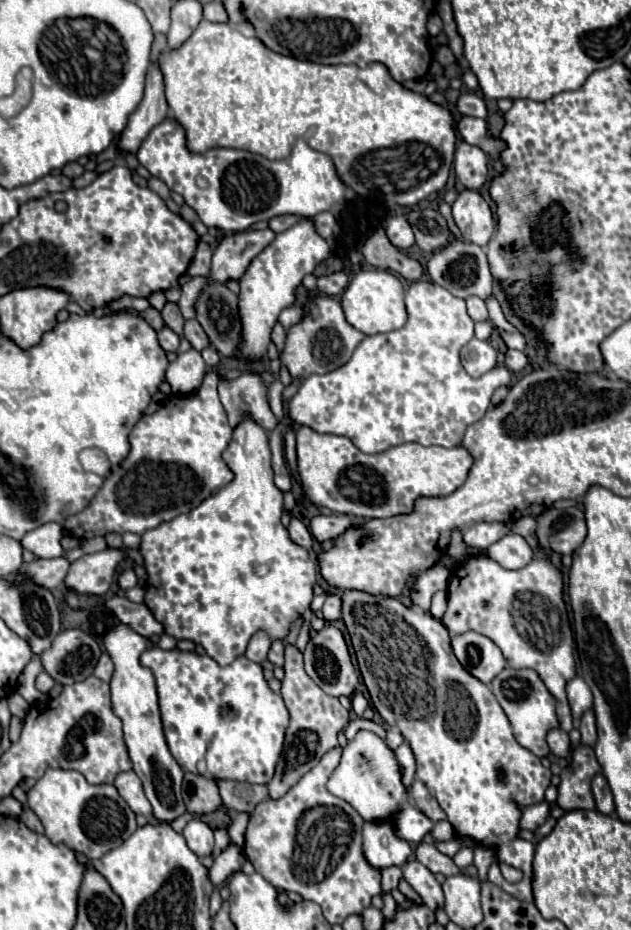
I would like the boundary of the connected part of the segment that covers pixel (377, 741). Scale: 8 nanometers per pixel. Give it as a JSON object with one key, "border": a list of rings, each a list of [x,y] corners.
{"border":[[[358,731],[358,735],[348,741],[342,749],[338,767],[326,783],[326,789],[350,803],[364,821],[392,823],[396,835],[408,843],[420,843],[422,837],[434,827],[434,823],[412,803],[408,787],[402,783],[402,765],[398,763],[396,753],[376,733]]]}

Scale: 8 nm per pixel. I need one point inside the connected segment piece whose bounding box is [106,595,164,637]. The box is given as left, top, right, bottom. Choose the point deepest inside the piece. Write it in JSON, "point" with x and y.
{"point":[137,615]}

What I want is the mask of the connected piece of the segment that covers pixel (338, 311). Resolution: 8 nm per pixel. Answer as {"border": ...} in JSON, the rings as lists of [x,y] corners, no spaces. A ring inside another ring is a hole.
{"border":[[[312,295],[304,303],[302,321],[286,329],[286,343],[280,353],[280,361],[290,371],[292,379],[304,381],[312,373],[328,373],[342,367],[352,357],[362,339],[364,335],[344,319],[344,311],[338,299]]]}

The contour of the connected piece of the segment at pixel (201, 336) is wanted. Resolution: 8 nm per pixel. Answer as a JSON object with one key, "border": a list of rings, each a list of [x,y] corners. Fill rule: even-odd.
{"border":[[[188,319],[184,323],[184,337],[190,341],[190,345],[198,351],[202,351],[204,347],[208,347],[208,337],[204,333],[204,329],[200,327],[200,323],[196,319]]]}

